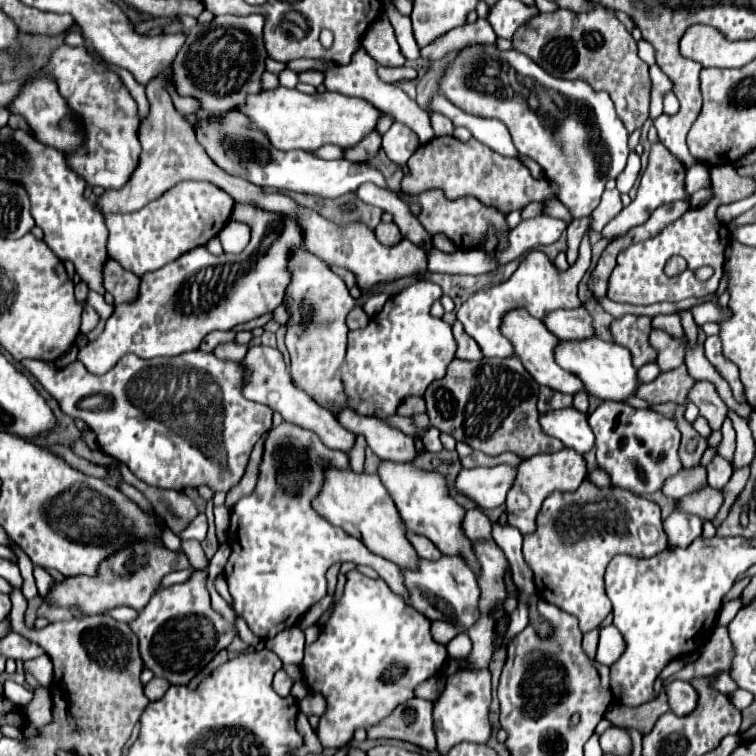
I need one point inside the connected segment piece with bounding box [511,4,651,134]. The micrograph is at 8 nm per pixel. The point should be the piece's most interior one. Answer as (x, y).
(594, 46)

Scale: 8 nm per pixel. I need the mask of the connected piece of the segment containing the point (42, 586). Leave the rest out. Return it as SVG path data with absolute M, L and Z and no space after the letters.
M35 566L35 568L33 568L33 576L35 576L37 588L39 588L39 596L45 596L45 594L49 592L49 588L51 588L51 584L49 584L49 582L53 582L51 574L49 574L47 570L43 570L43 568Z

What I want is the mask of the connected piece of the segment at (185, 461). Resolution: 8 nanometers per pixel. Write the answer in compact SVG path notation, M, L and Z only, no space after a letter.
M185 352L173 358L141 360L139 356L125 356L107 374L95 376L79 362L65 368L39 360L21 362L41 386L59 402L63 414L73 420L83 420L97 436L101 452L125 464L139 480L155 488L185 490L201 484L213 492L229 492L245 474L255 442L271 428L273 410L265 404L243 398L243 372L239 362L223 362L213 352Z

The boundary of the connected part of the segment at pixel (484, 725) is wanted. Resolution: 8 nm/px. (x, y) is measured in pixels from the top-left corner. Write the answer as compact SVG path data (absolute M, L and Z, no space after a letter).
M459 670L447 678L441 696L433 702L433 728L437 738L437 748L441 754L447 754L459 742L477 742L483 744L489 734L489 704L491 704L491 672L481 670Z

